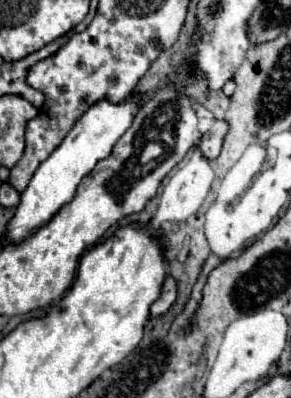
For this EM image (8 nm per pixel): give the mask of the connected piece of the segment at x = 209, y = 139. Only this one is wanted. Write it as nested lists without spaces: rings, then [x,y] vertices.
[[[214,121],[214,125],[202,135],[202,139],[198,143],[198,149],[202,151],[202,155],[206,159],[216,159],[220,155],[226,131],[228,131],[228,123],[226,121]]]

